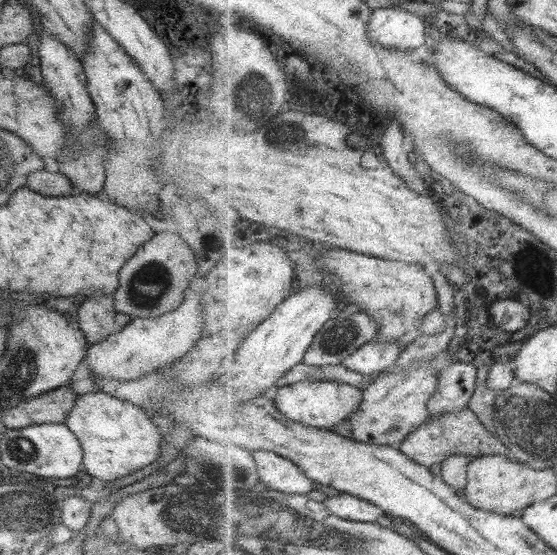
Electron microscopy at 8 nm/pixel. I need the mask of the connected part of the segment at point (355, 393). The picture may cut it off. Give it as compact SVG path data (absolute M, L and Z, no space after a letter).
M306 380L292 386L280 386L275 403L290 420L302 422L304 425L320 429L336 430L345 420L359 411L363 403L365 391L358 386L344 384L335 380Z

